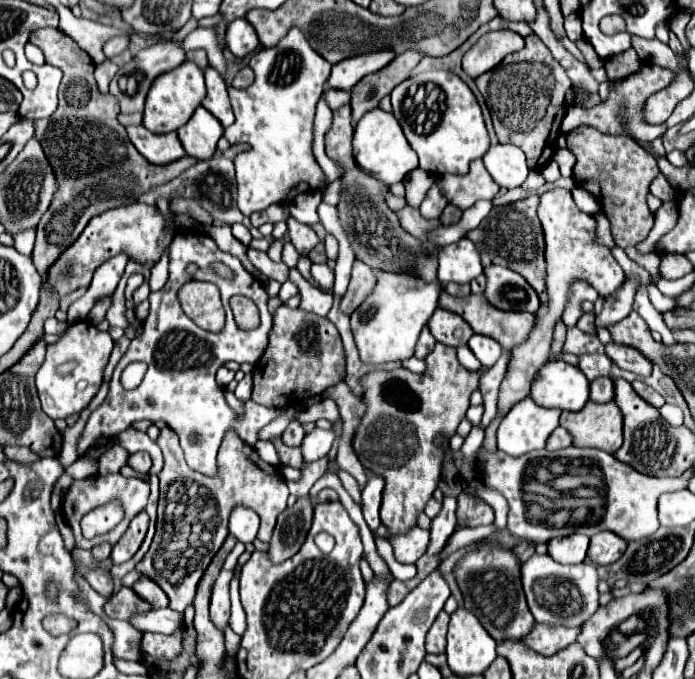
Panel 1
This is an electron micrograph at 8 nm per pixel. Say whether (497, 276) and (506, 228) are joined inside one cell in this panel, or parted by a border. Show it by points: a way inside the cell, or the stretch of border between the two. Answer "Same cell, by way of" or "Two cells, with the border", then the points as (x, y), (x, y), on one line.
Two cells, with the border (483, 268), (492, 265), (509, 267), (512, 271), (517, 271), (520, 275), (523, 275), (529, 286), (536, 290), (536, 293)

